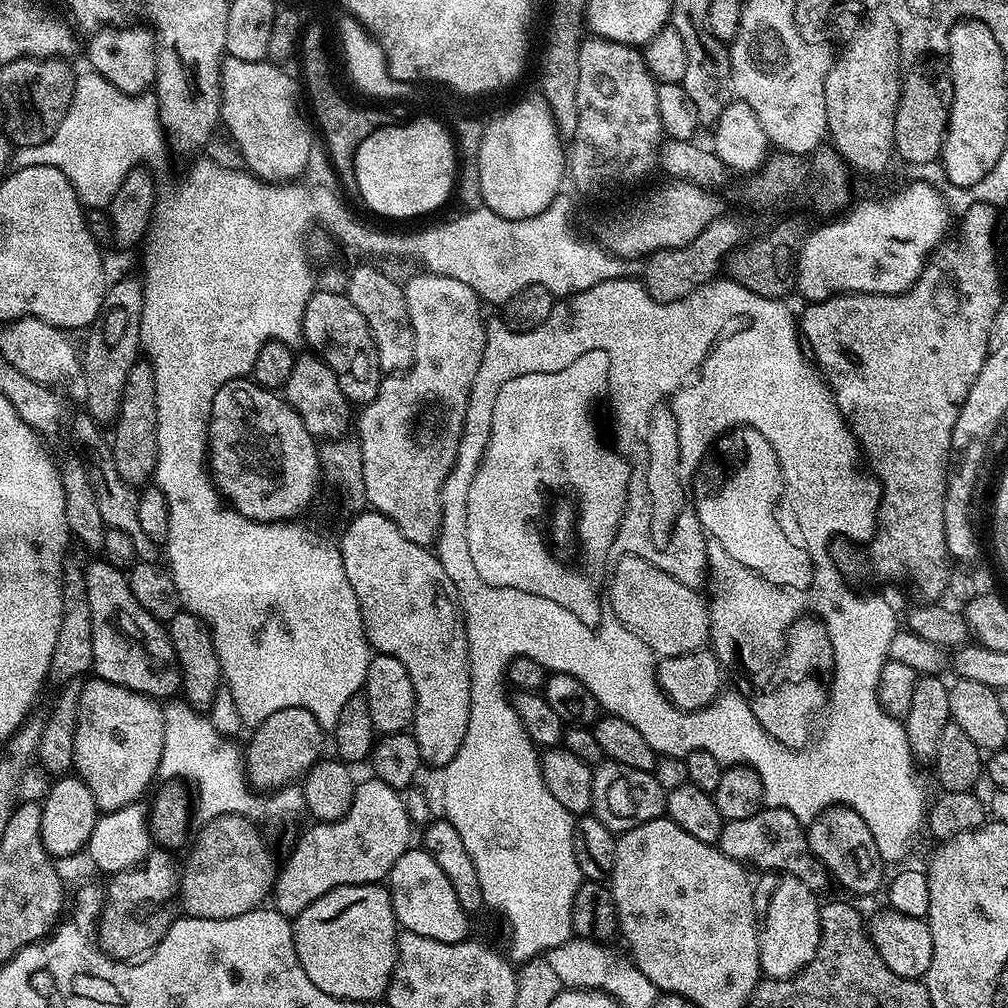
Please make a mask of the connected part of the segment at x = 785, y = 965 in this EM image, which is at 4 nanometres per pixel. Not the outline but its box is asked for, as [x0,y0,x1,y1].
[753,871,821,980]

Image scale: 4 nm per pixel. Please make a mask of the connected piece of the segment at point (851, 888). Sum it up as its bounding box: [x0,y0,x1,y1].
[806,804,886,896]

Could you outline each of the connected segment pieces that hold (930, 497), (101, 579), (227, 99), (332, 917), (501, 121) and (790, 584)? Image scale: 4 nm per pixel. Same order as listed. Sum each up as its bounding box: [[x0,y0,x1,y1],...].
[[798,204,1002,602],[84,558,181,698],[220,59,312,182],[292,884,398,1000],[478,95,566,220],[697,446,810,593]]

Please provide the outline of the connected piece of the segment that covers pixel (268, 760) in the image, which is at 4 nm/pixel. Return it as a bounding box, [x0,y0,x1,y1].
[243,706,326,790]

